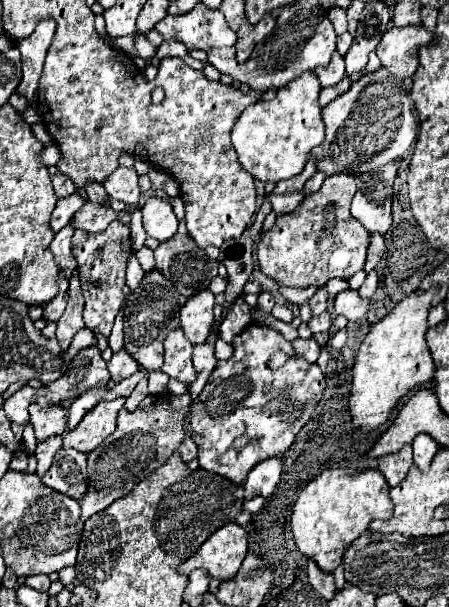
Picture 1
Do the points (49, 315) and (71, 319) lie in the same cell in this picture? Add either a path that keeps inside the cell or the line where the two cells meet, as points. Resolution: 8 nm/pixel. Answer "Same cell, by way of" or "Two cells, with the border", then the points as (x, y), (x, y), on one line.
Two cells, with the border (57, 323), (58, 320), (60, 320), (60, 318), (62, 317), (62, 314), (64, 314), (67, 306), (67, 301), (69, 298), (69, 279)

